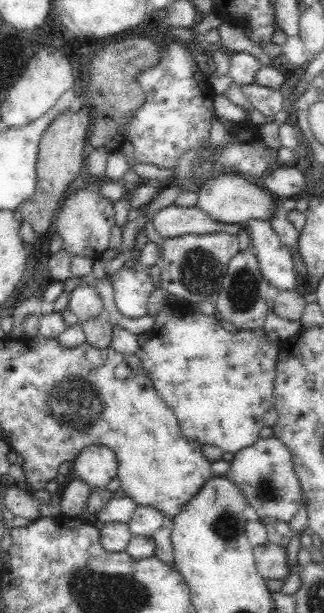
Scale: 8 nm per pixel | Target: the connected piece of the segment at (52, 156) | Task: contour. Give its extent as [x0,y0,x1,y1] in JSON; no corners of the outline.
[17,106,92,234]

